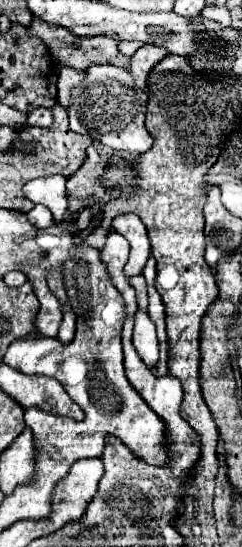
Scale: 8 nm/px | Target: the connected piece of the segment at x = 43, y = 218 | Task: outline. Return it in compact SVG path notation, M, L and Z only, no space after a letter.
M36 205L30 213L26 213L26 217L30 219L30 223L34 223L36 227L44 229L44 227L50 227L54 223L54 217L50 213L50 209L42 207L42 205Z

